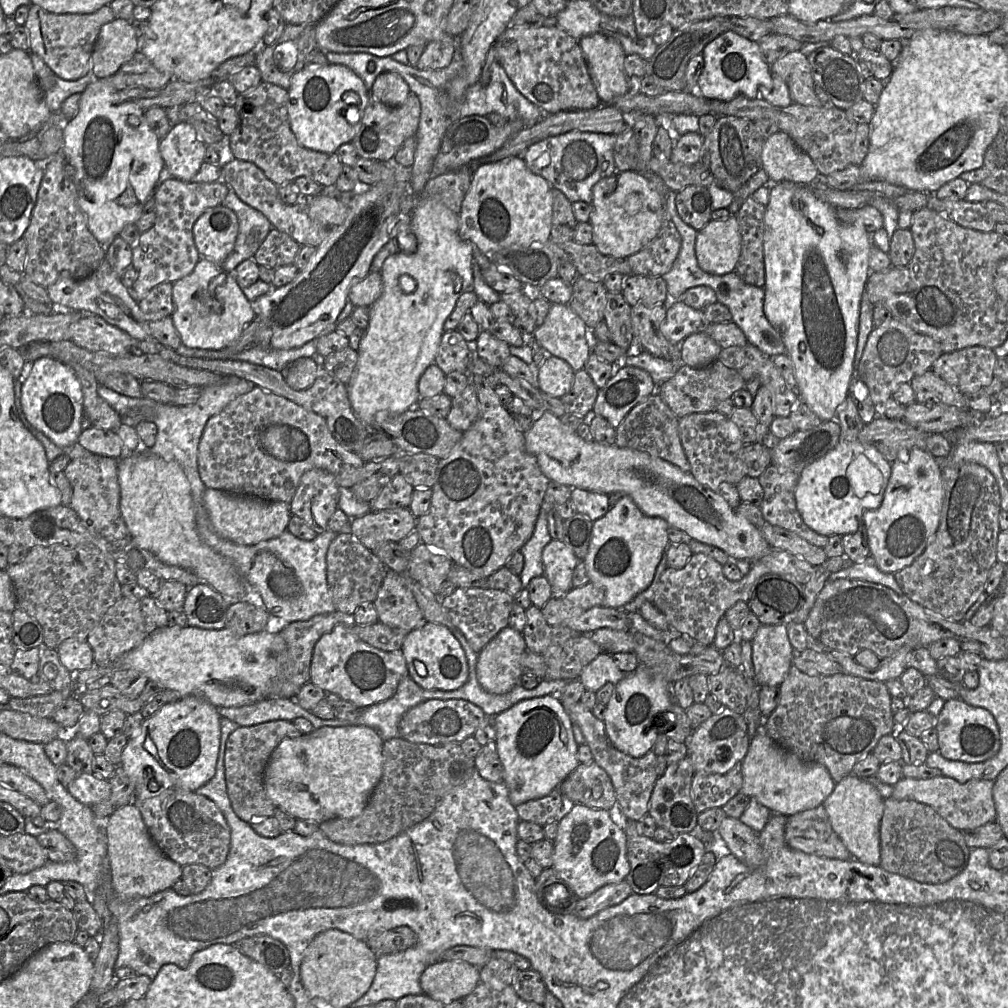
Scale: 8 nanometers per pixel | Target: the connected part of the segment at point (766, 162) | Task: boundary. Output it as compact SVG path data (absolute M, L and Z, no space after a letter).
M781 130L765 140L761 158L762 169L772 183L811 184L821 178L812 159Z

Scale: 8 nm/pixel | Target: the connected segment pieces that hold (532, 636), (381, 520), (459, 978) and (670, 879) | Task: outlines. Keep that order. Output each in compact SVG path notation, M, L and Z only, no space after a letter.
M534 605L527 608L525 613L527 620L521 633L528 651L542 654L548 647L562 644L581 634L568 627L548 624L542 610Z
M408 508L369 513L351 520L351 534L373 553L387 542L399 542L416 527L417 518Z
M438 961L420 977L423 994L443 1003L464 999L479 983L480 968L466 961Z
M626 821L626 853L630 871L625 880L635 894L653 894L659 887L683 886L700 864L706 845L690 834L680 834L671 842L658 843L653 838L639 835L637 821Z

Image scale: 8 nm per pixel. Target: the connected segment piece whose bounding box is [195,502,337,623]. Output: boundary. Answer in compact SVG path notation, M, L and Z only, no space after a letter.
M201 502L198 503L195 519L197 532L202 541L234 563L250 589L258 594L271 616L290 623L336 611L327 583L326 554L337 533L326 531L319 533L315 539L306 541L285 530L273 539L254 545L239 545L220 537L215 532L205 505Z

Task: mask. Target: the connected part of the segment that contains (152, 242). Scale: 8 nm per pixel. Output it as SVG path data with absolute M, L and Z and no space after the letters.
M174 178L167 179L156 188L154 225L148 231L140 233L137 243L130 246L131 265L138 273L130 294L137 302L154 286L163 282L174 283L193 271L200 259L193 239L193 225L206 210L222 205L228 190L229 187L223 181L187 183Z

